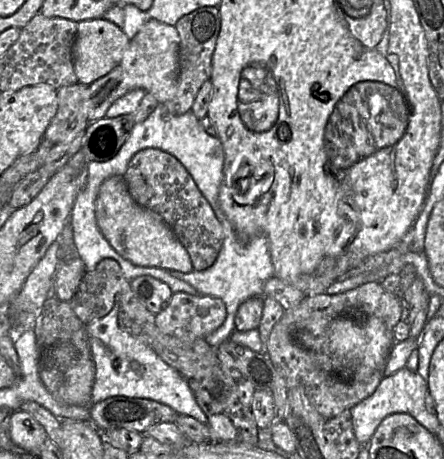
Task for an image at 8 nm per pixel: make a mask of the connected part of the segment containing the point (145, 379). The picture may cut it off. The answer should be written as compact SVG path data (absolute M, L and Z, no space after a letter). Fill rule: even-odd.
M118 297L111 311L104 317L86 324L90 350L95 365L95 382L91 405L113 396L144 398L172 408L176 413L195 418L202 424L208 419L198 405L186 379L165 363L149 346L123 331L118 324Z

